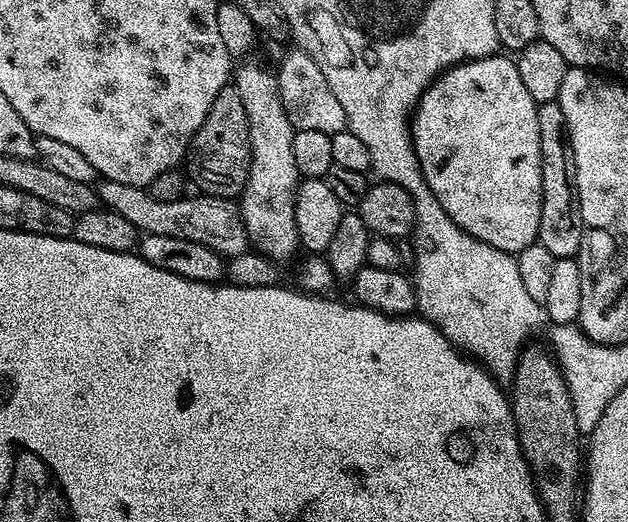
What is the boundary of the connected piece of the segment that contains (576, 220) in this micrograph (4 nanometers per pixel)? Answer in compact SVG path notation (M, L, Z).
M559 101L542 103L538 106L538 145L542 165L542 217L538 242L546 249L550 249L556 260L571 259L580 254L585 229L580 224L580 200L576 198L576 162L572 152L572 142L566 125L566 113L562 113L562 105Z

